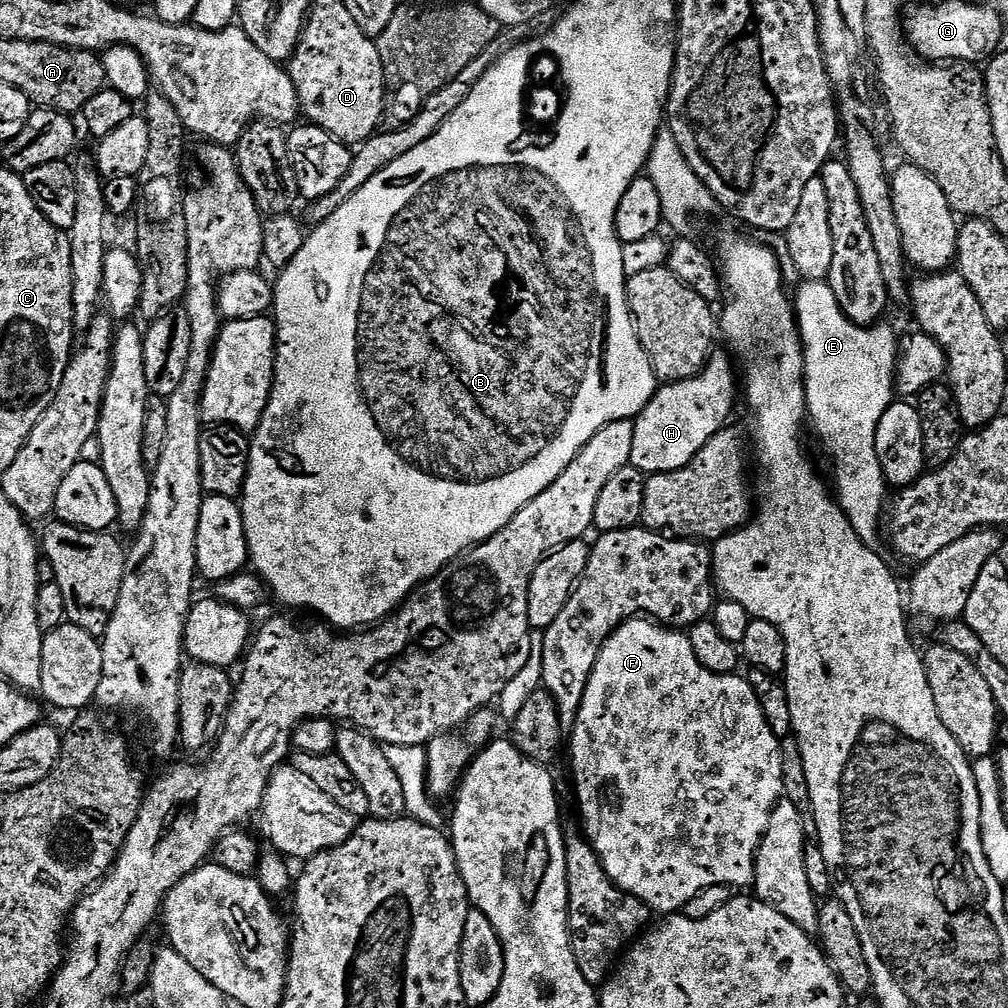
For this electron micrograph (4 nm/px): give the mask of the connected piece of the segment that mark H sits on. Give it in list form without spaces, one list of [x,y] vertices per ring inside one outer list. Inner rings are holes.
[[[709,355],[695,376],[689,377],[688,380],[665,383],[652,393],[651,399],[640,409],[632,424],[632,451],[637,471],[641,474],[655,474],[683,468],[696,455],[700,445],[707,442],[708,437],[721,427],[720,407],[727,402],[728,395],[732,392],[733,361],[729,360],[724,356]]]

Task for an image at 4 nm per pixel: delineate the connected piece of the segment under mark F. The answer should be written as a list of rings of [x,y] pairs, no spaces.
[[[631,618],[619,623],[598,649],[581,699],[579,719],[570,730],[570,736],[572,780],[576,783],[576,804],[584,819],[583,835],[591,844],[605,875],[621,892],[640,900],[649,910],[657,908],[660,914],[677,911],[676,903],[683,898],[684,888],[712,888],[715,884],[729,884],[736,888],[732,890],[751,889],[755,876],[754,855],[765,823],[768,795],[777,783],[778,776],[768,776],[768,772],[728,772],[728,768],[716,768],[716,764],[724,764],[724,760],[764,760],[764,756],[752,756],[752,752],[744,752],[744,756],[740,756],[740,748],[770,748],[773,743],[772,728],[760,709],[755,690],[740,674],[724,675],[704,669],[702,663],[695,660],[689,637],[683,631],[673,630],[648,618]]]

